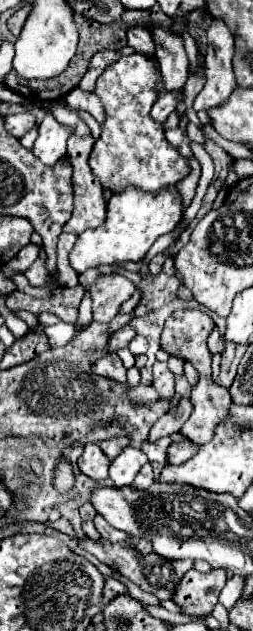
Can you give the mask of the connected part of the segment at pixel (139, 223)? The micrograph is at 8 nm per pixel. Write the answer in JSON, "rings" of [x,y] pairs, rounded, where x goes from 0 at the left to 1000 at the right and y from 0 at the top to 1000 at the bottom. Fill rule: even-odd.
{"rings":[[[506,293],[498,300],[435,309],[427,344],[411,357],[316,369],[277,401],[277,420],[300,433],[324,433],[356,423],[451,420],[458,414],[545,414],[577,404],[577,398],[632,372],[672,369],[719,350],[719,341],[719,312],[696,303],[696,296],[656,296],[632,306],[593,306],[530,293]]]}

